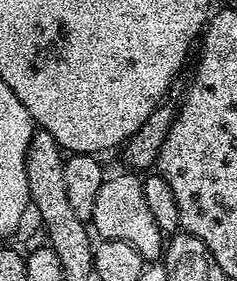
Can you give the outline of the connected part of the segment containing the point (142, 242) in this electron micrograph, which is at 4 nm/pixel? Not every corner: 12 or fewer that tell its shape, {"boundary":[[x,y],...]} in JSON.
{"boundary":[[137,174],[103,178],[92,209],[99,240],[164,255],[164,233]]}

